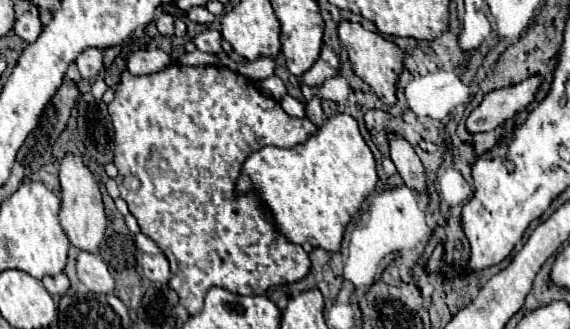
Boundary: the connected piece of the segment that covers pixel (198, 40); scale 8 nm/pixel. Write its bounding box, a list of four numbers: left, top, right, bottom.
[193,29,221,53]

